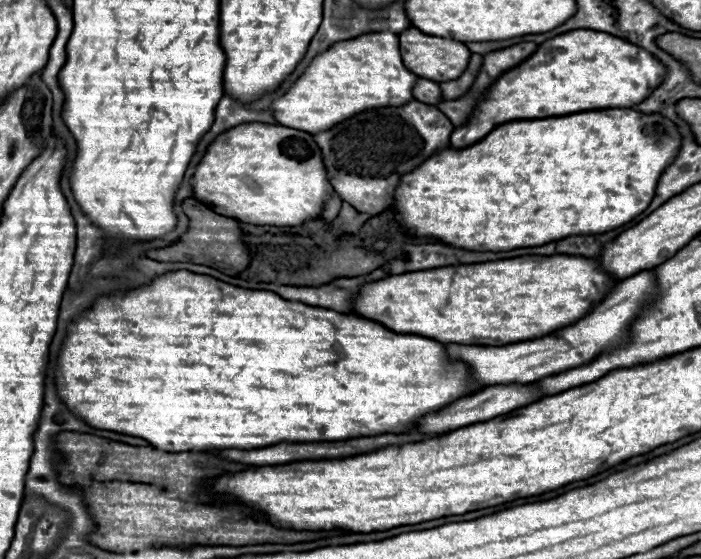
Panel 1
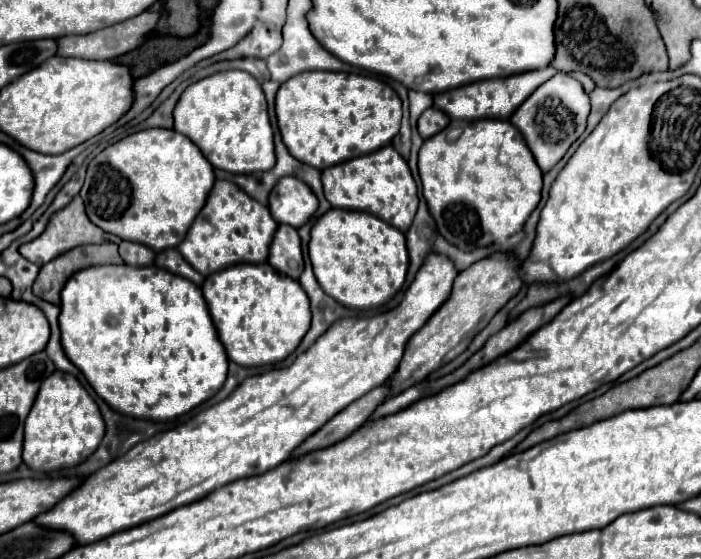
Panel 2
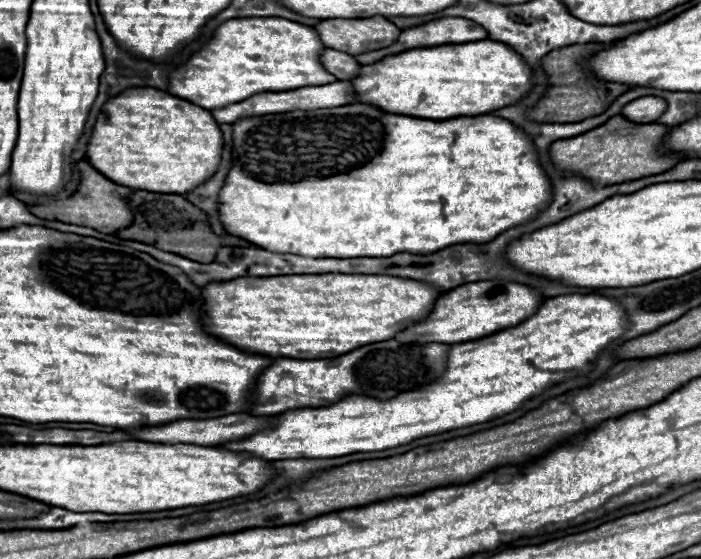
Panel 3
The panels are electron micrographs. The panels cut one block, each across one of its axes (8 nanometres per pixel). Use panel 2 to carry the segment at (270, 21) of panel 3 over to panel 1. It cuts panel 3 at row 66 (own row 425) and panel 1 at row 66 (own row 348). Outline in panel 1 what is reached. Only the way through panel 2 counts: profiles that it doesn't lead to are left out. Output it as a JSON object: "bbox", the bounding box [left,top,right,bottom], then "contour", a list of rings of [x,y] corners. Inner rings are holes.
{"bbox":[270,32,416,132],"contour":[[[372,32],[362,34],[360,38],[350,38],[348,42],[336,42],[324,52],[316,54],[316,58],[310,62],[310,66],[304,70],[304,74],[284,92],[280,98],[276,98],[270,106],[272,116],[288,128],[304,130],[304,132],[316,132],[316,130],[328,130],[328,126],[336,126],[336,122],[342,122],[344,118],[352,118],[352,114],[358,114],[360,110],[372,108],[372,106],[402,106],[412,100],[412,86],[416,82],[416,76],[404,68],[398,48],[398,36],[392,32]]]}

